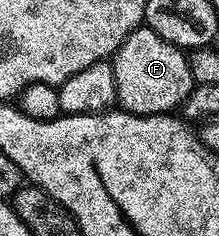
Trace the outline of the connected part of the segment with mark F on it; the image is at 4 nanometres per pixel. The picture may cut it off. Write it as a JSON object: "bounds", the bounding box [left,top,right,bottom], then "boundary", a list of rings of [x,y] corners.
{"bounds":[110,26,194,114],"boundary":[[[139,26],[110,59],[119,109],[130,114],[172,114],[183,107],[194,85],[188,54],[181,47],[162,40],[158,32]]]}

